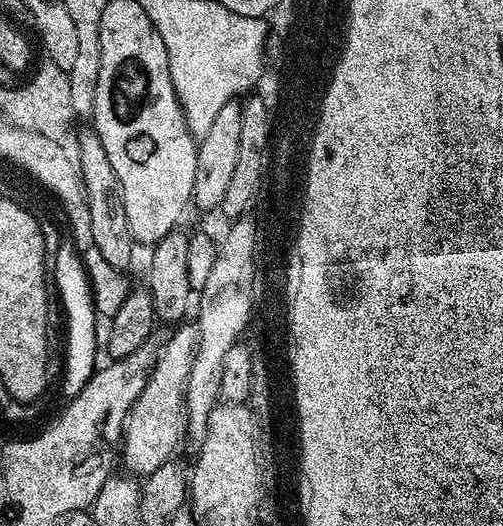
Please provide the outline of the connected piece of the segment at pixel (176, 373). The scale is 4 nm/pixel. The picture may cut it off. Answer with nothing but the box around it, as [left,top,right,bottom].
[123,322,197,478]

